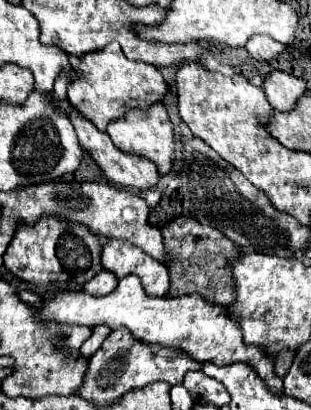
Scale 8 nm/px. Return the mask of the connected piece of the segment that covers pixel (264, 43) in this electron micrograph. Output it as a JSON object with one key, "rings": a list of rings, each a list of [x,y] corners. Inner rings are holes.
{"rings":[[[255,35],[255,37],[251,37],[251,39],[247,41],[245,49],[247,49],[247,53],[249,53],[253,59],[257,59],[257,61],[271,61],[273,57],[277,57],[277,55],[285,49],[285,45],[273,41],[273,39],[267,37],[267,35]]]}

